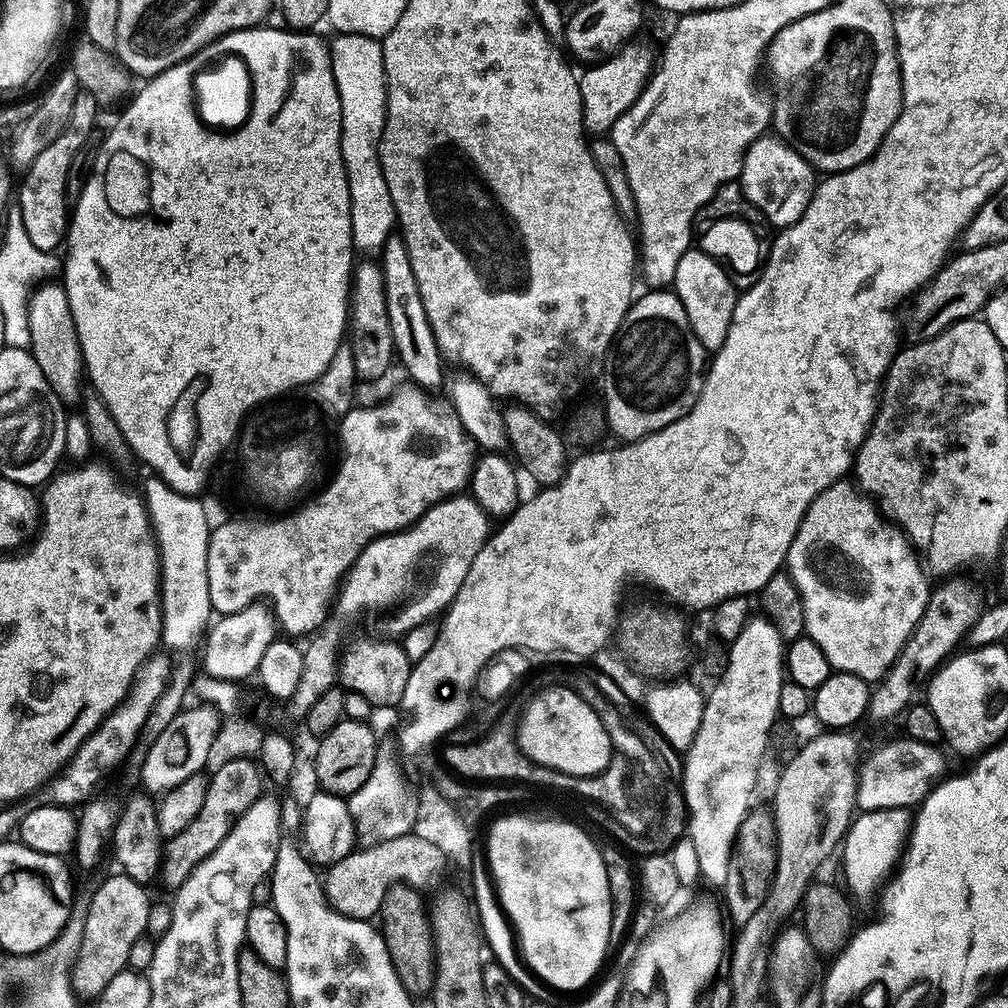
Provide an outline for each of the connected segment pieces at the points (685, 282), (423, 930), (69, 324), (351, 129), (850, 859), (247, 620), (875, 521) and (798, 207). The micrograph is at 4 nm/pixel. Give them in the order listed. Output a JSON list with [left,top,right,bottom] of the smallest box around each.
[[672,246,738,354],[378,884,436,998],[28,283,86,406],[329,33,397,254],[842,808,910,892],[202,602,278,682],[786,479,929,682],[738,135,818,230]]

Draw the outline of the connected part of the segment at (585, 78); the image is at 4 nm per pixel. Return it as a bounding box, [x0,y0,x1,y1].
[579,46,654,137]

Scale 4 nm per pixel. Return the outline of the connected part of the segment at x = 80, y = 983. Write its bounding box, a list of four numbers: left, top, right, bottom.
[71,874,150,998]

